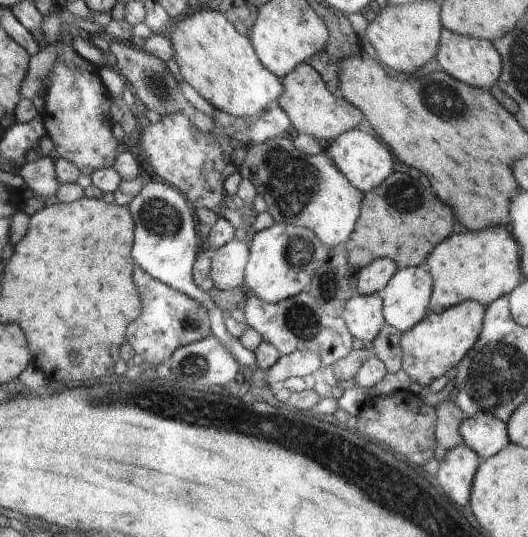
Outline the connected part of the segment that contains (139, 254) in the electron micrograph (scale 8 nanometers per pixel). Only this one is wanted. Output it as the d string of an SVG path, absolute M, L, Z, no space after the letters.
M147 180L142 191L128 206L134 218L134 246L132 258L134 262L148 272L154 280L166 284L174 290L194 298L196 302L204 304L210 316L212 335L218 342L223 342L232 356L242 367L258 368L255 354L249 351L242 343L233 337L226 328L226 313L217 308L207 292L201 290L193 282L193 267L196 258L201 254L199 238L196 233L195 218L192 216L190 203L169 184L162 184L156 180Z

